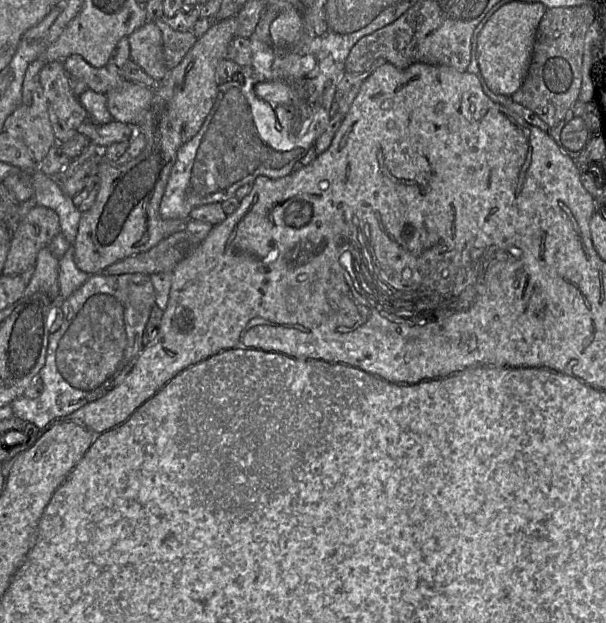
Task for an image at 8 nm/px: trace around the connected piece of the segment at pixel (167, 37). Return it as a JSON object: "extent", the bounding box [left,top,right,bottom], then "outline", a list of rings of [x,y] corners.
{"extent":[154,19,197,70],"outline":[[[162,19],[154,23],[159,27],[163,39],[163,57],[169,70],[173,69],[183,60],[187,52],[197,41],[193,31],[180,32],[173,30]]]}

